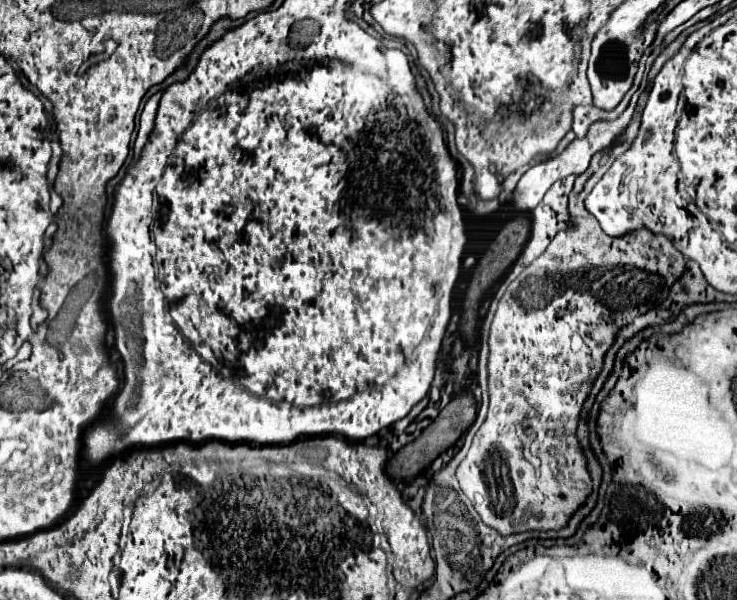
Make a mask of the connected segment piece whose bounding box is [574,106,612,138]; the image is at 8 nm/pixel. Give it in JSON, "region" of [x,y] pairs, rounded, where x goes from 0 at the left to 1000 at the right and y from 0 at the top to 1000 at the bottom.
{"region":[[[782,177],[779,180],[779,220],[784,230],[795,227],[795,217],[801,217],[801,210],[806,203],[817,203],[817,200],[830,200],[830,183],[820,187],[811,183],[809,177]]]}

